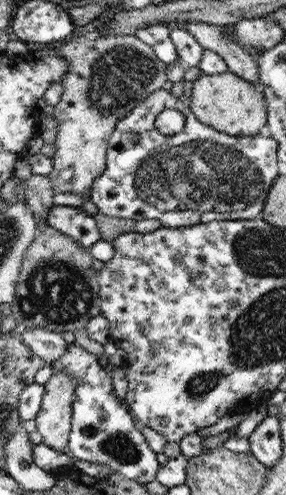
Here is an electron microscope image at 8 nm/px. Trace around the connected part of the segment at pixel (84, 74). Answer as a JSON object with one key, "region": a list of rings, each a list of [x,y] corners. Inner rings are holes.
{"region":[[[110,35],[109,37],[92,37],[92,36],[80,36],[64,44],[60,49],[57,49],[56,55],[64,57],[68,61],[68,72],[65,74],[63,79],[63,95],[61,101],[58,105],[54,107],[54,118],[58,121],[58,130],[56,133],[56,142],[54,143],[55,154],[52,158],[53,169],[51,173],[48,174],[50,177],[52,187],[54,189],[59,189],[63,193],[75,192],[79,193],[83,199],[83,203],[88,199],[91,199],[90,187],[92,186],[93,181],[98,175],[102,174],[102,171],[106,168],[106,151],[108,148],[110,135],[113,133],[117,122],[120,122],[134,107],[141,105],[149,95],[155,91],[162,89],[164,84],[167,83],[167,72],[166,72],[166,63],[163,63],[160,59],[157,59],[155,52],[152,50],[152,47],[149,44],[146,44],[144,41],[141,41],[137,36],[116,36]]]}

